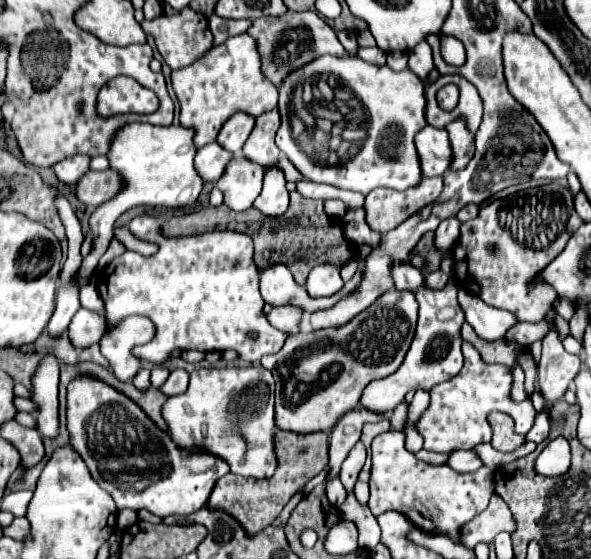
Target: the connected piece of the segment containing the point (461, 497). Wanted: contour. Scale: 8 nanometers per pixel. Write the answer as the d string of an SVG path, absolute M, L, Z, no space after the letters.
M385 432L375 436L371 444L373 466L371 466L371 498L369 508L373 516L395 510L405 514L417 528L429 534L443 534L453 542L459 542L461 528L483 512L493 496L493 472L479 468L471 474L459 474L449 466L437 466L417 460L413 452L405 448L403 432Z

